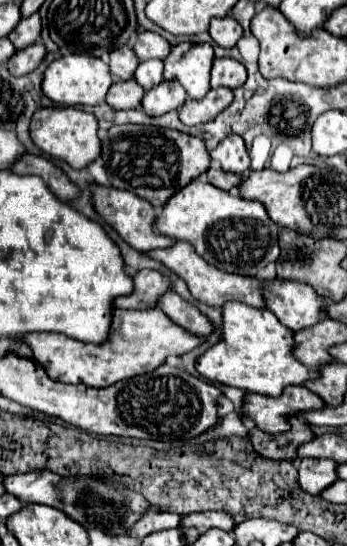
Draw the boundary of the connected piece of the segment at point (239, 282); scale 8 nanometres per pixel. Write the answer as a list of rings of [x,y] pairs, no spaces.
[[[176,241],[166,249],[152,249],[148,251],[148,257],[154,261],[160,261],[166,269],[170,269],[172,273],[176,273],[186,285],[188,291],[192,293],[194,299],[212,305],[212,307],[222,307],[226,301],[240,301],[252,307],[264,307],[264,299],[262,299],[262,281],[260,279],[252,279],[252,277],[240,277],[240,275],[232,275],[232,273],[224,273],[212,265],[208,265],[194,249],[190,243],[186,241]]]

